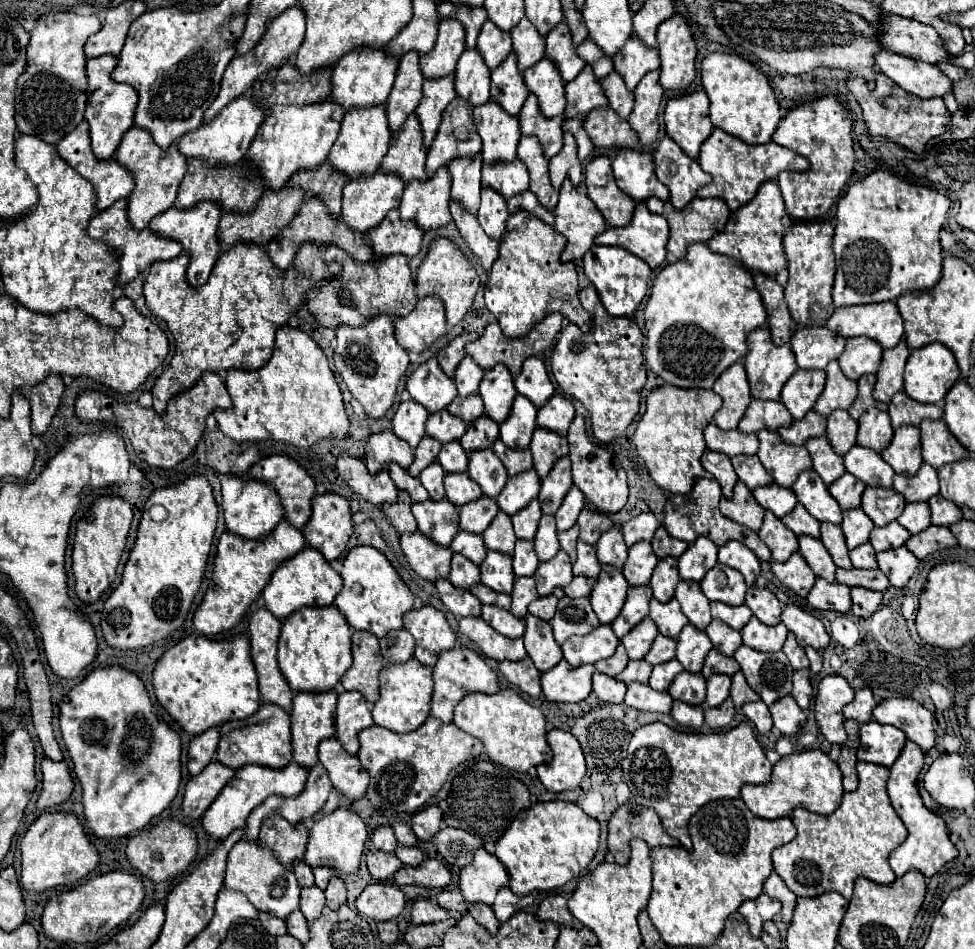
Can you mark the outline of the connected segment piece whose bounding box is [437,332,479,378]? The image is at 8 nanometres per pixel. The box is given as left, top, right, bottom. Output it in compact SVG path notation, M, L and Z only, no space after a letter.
M463 332L459 336L455 336L443 350L439 350L437 358L439 358L439 366L443 368L443 372L447 376L453 378L453 372L457 368L457 364L463 360L465 356L465 344L471 340L477 340L479 334L477 332Z

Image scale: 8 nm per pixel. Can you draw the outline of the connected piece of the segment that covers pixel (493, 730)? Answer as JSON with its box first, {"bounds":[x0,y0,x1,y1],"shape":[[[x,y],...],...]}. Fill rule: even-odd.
{"bounds":[453,690,551,772],"shape":[[[499,690],[495,694],[485,692],[471,692],[465,696],[457,708],[453,722],[483,740],[487,756],[511,770],[527,772],[531,766],[539,766],[551,760],[551,748],[547,744],[547,720],[545,714],[531,706],[521,692],[517,690]]]}

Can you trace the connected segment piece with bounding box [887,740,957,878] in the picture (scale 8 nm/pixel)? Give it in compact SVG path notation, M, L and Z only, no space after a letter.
M907 740L907 744L903 746L899 758L891 766L891 776L887 780L887 792L889 792L891 804L893 804L895 812L899 814L899 818L903 820L903 824L905 824L905 828L909 832L905 842L899 844L889 854L889 864L891 864L891 870L895 872L895 876L903 876L911 868L917 868L927 878L931 878L931 876L935 876L939 872L941 866L945 866L947 862L957 858L957 848L949 840L949 832L947 832L945 820L941 816L929 812L925 808L921 796L919 796L917 776L919 776L921 768L923 768L923 752L921 752L921 748L915 742Z

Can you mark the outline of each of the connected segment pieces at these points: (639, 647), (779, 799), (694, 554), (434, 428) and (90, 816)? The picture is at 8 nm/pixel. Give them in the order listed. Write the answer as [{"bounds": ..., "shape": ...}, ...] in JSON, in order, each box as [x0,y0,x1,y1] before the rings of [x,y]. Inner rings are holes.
[{"bounds":[621,618,659,660],"shape":[[[645,618],[637,626],[633,626],[633,632],[629,632],[629,636],[621,638],[621,644],[625,646],[625,650],[627,650],[631,660],[641,660],[649,652],[651,642],[655,640],[657,634],[659,632],[657,632],[653,620]]]},{"bounds":[741,750,843,820],"shape":[[[803,750],[791,756],[781,758],[773,766],[771,780],[767,784],[745,784],[741,788],[743,802],[751,808],[751,812],[765,820],[775,820],[789,816],[793,808],[805,808],[815,814],[831,814],[839,806],[843,796],[841,770],[839,766],[821,750]]]},{"bounds":[679,536,717,580],"shape":[[[699,536],[689,548],[679,556],[679,574],[683,580],[701,580],[707,570],[717,564],[717,546],[707,538]]]},{"bounds":[425,410,467,444],"shape":[[[441,410],[441,412],[429,414],[425,428],[429,436],[437,438],[441,444],[447,444],[451,440],[459,440],[465,434],[467,424],[461,418],[451,416],[447,410]]]},{"bounds":[61,666,181,838],"shape":[[[121,666],[91,670],[61,702],[61,732],[83,786],[87,826],[97,838],[139,832],[177,796],[181,738],[159,718],[143,680]]]}]

